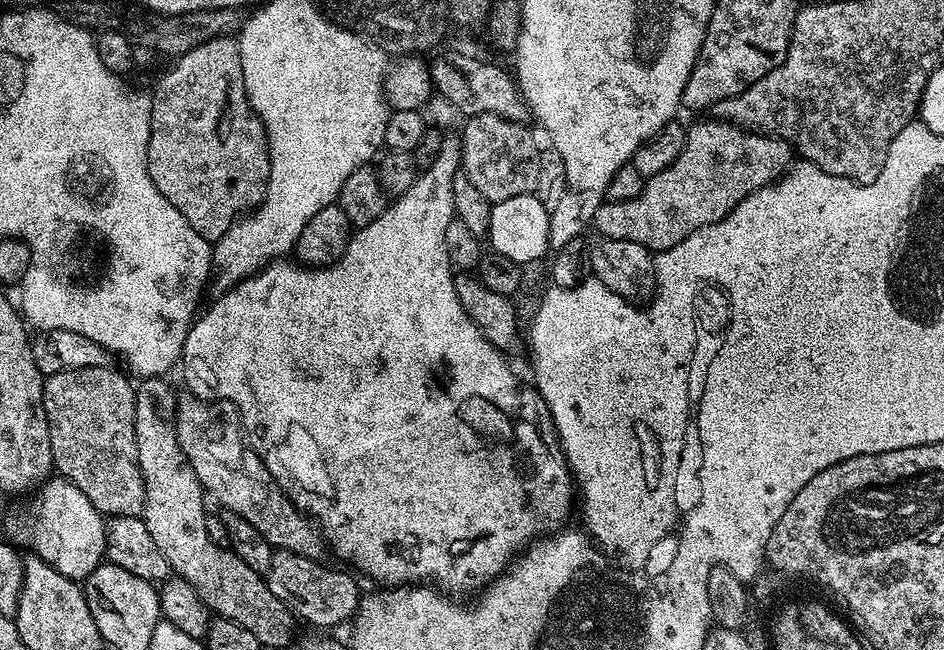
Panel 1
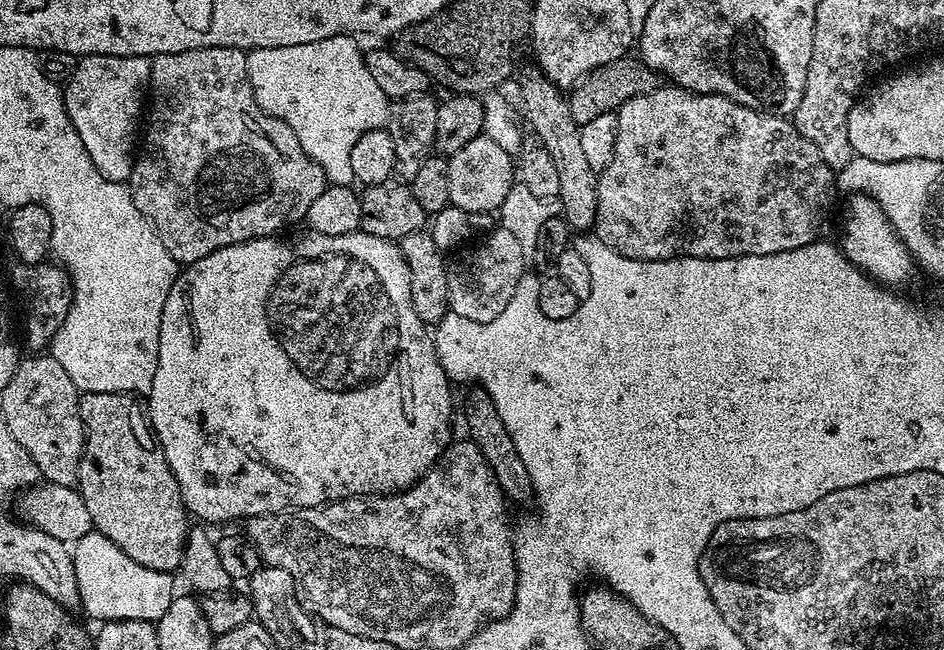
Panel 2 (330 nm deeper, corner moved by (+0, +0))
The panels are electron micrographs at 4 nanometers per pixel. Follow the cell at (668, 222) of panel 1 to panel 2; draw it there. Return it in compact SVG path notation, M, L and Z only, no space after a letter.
M661 86L655 88L650 94L630 98L618 109L614 119L616 141L612 143L610 155L607 157L608 165L605 166L604 172L602 168L596 182L598 210L594 234L615 252L635 260L675 260L682 256L725 260L735 256L761 256L778 254L786 250L798 250L821 239L820 231L823 230L824 223L832 212L832 203L836 200L838 180L834 175L834 169L826 166L818 146L814 146L814 142L807 140L791 119L747 108L725 96L710 96L707 92L689 92L686 88L675 86Z

